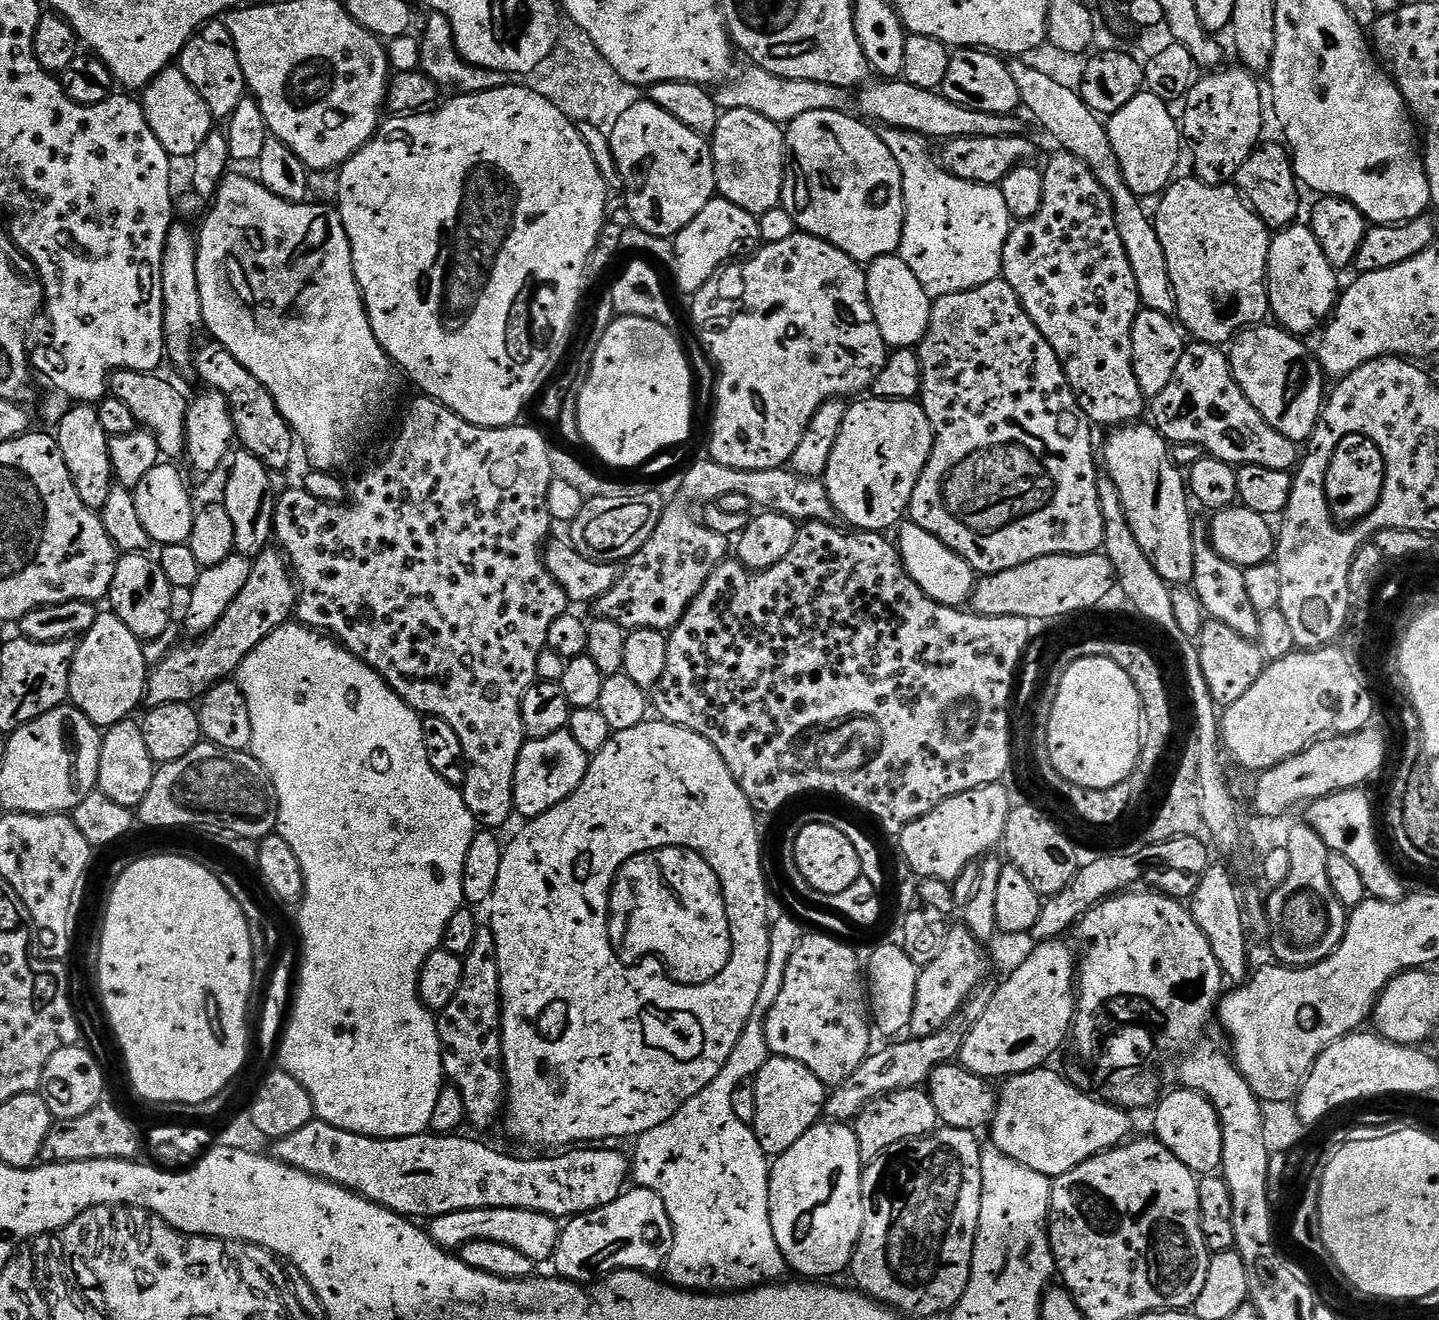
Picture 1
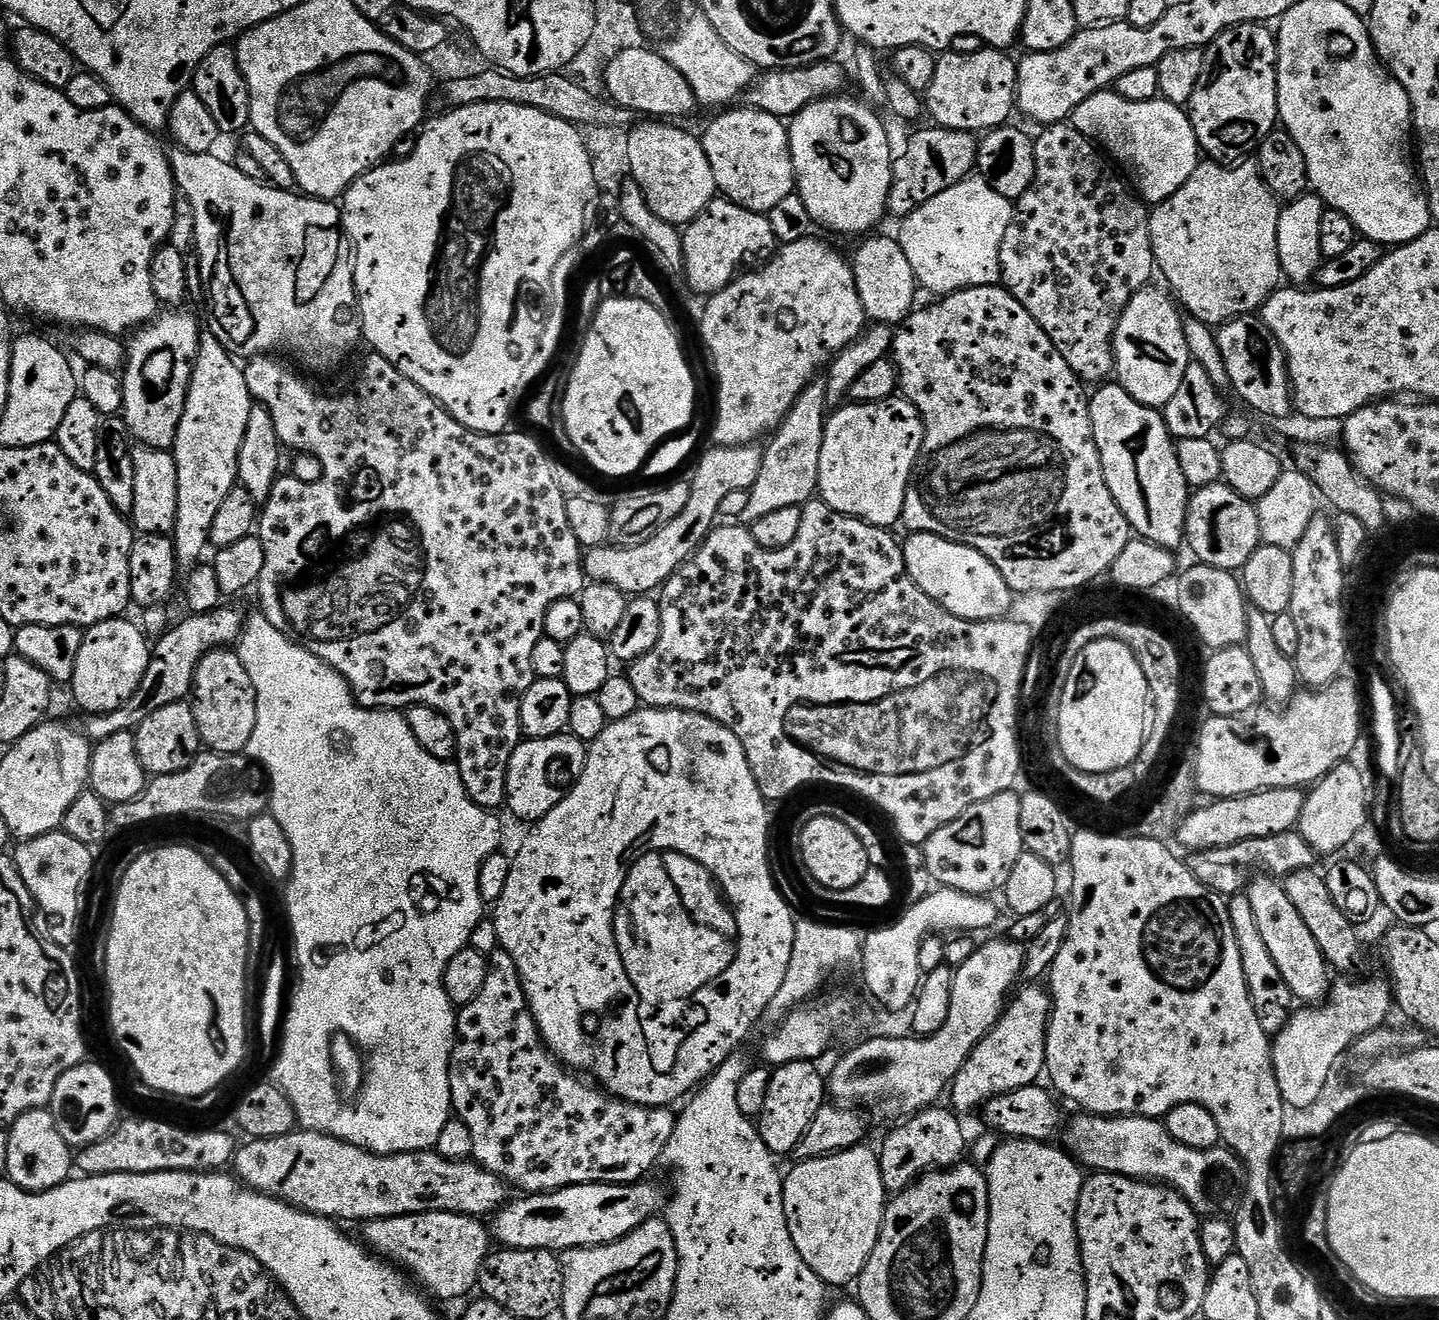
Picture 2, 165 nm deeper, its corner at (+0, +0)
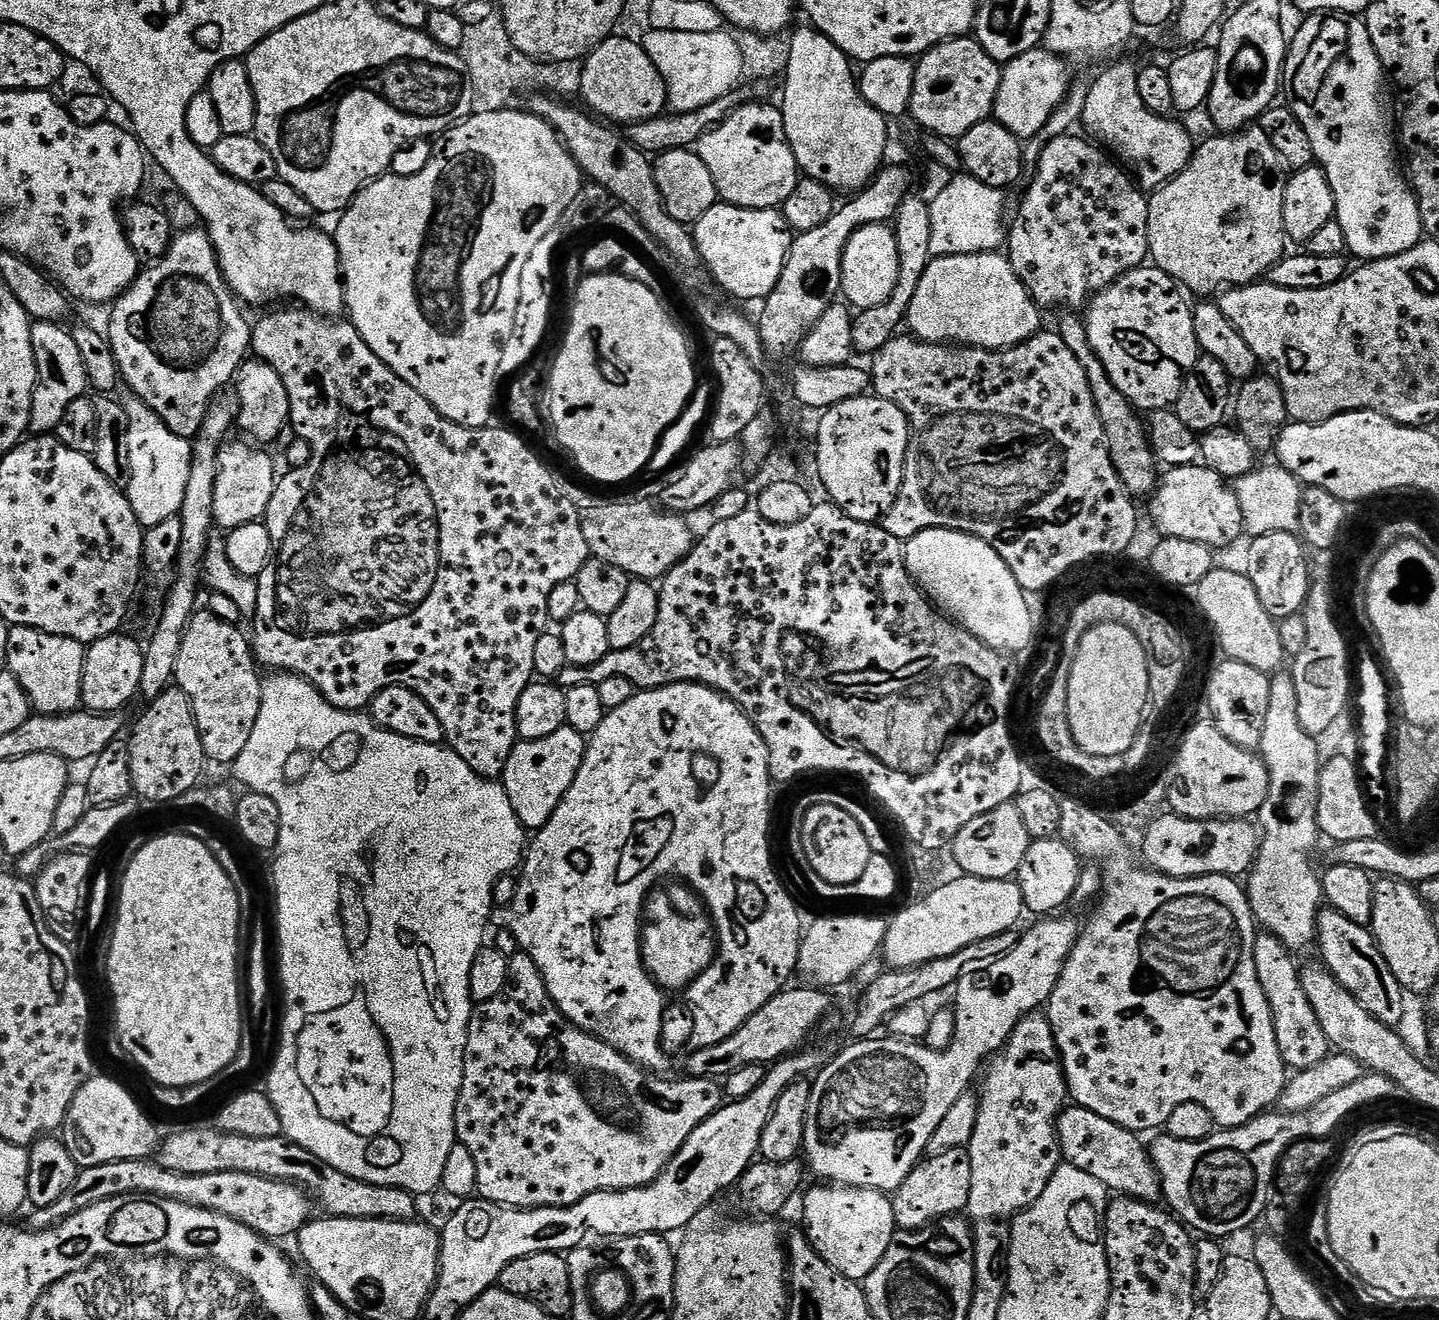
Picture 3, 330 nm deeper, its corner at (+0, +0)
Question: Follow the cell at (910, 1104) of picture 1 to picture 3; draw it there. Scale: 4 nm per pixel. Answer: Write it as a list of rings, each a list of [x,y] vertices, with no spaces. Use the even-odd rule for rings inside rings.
[[[967,1148],[946,1150],[946,1154],[921,1159],[915,1170],[906,1178],[906,1182],[902,1182],[900,1189],[891,1197],[897,1229],[924,1228],[944,1219],[945,1216],[963,1213],[970,1198],[971,1173]]]

